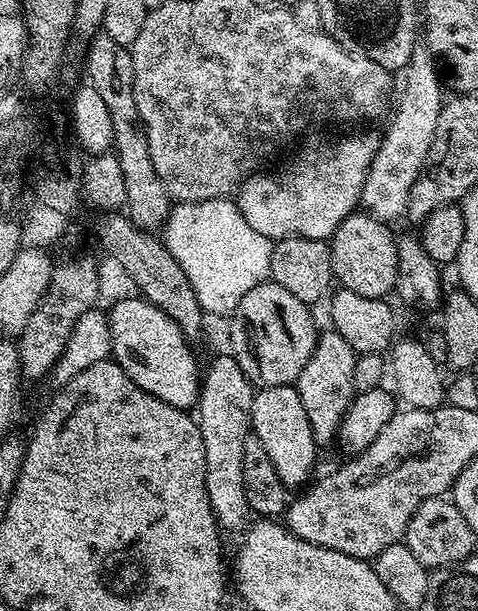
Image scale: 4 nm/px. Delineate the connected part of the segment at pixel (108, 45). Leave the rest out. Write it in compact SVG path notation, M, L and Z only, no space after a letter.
M101 32L95 33L89 42L90 47L86 50L86 74L90 77L87 78L88 84L96 88L96 93L104 99L104 105L108 107L112 119L114 133L112 150L118 155L120 168L124 171L125 213L140 229L161 231L166 225L166 217L170 215L172 199L166 193L160 176L156 176L156 168L152 168L152 156L148 152L148 136L140 120L140 112L136 108L132 56L127 47L116 44L112 36Z

